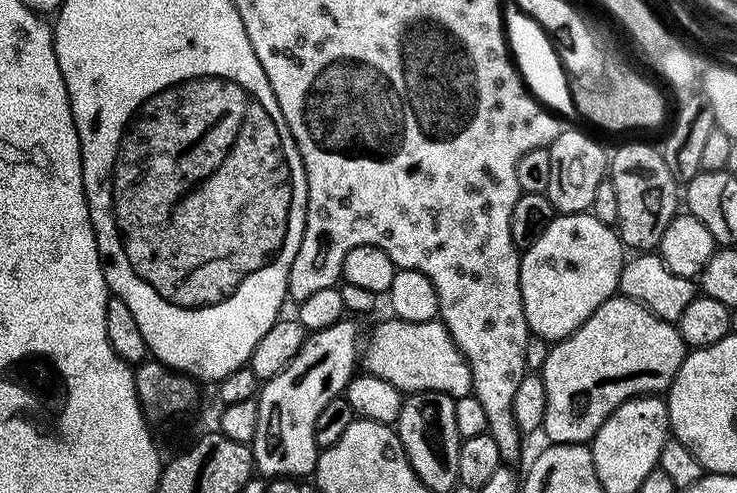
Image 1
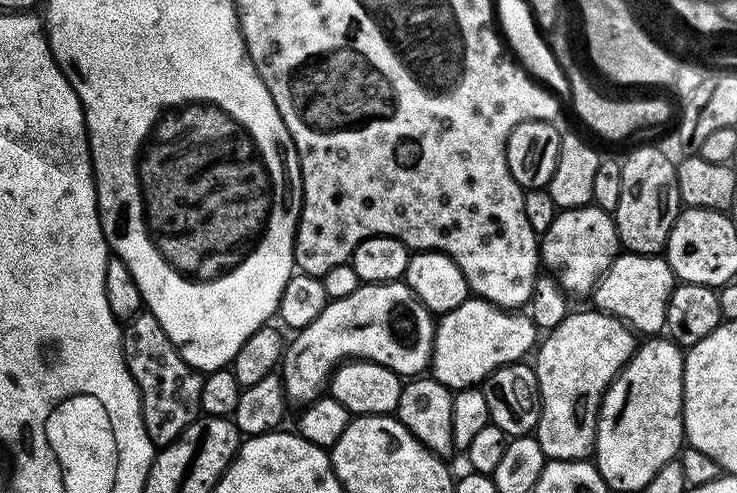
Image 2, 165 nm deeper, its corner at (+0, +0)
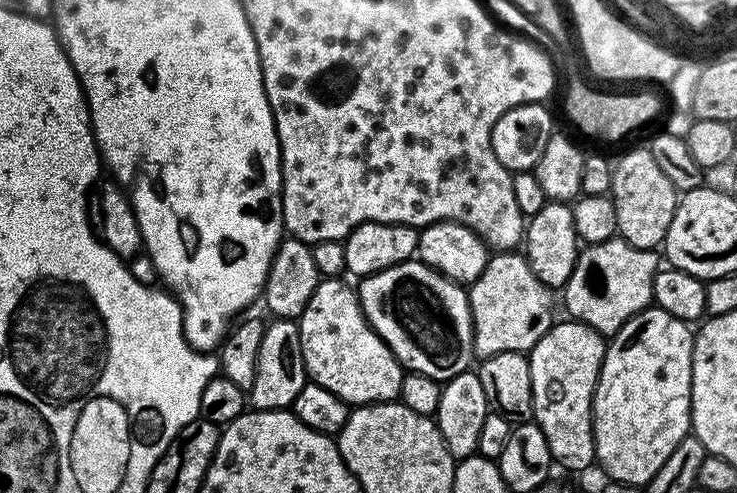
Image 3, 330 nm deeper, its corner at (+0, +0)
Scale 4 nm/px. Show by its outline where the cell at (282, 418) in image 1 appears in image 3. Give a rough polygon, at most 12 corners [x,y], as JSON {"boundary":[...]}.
{"boundary":[[413,258],[359,284],[401,368],[473,367],[467,291]]}

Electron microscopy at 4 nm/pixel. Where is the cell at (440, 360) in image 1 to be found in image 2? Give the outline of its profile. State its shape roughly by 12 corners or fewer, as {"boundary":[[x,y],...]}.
{"boundary":[[470,298],[436,320],[430,375],[483,385],[538,344],[528,314]]}

